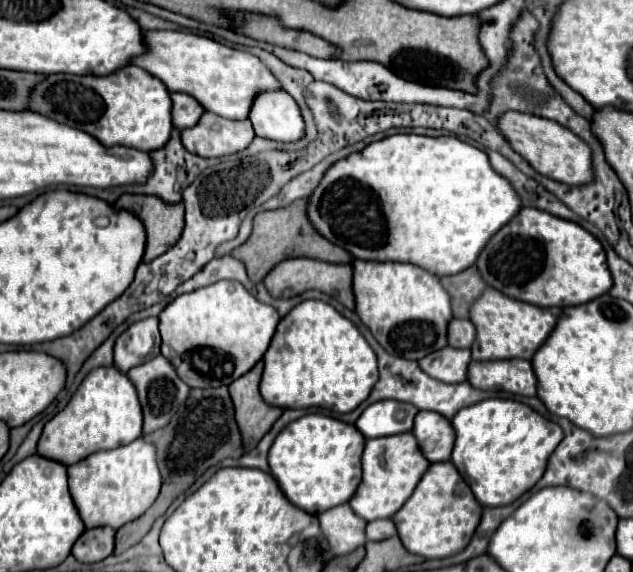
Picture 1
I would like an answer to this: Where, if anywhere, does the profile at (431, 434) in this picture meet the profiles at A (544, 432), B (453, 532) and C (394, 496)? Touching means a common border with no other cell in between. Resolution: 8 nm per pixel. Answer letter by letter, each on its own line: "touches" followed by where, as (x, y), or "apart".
A: touches (454, 439)
B: touches (439, 461)
C: touches (419, 447)

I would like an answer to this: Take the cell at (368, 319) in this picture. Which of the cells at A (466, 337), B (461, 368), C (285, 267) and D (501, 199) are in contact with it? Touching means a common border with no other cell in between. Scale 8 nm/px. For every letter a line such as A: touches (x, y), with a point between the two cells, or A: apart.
A: touches (447, 330)
B: touches (433, 351)
C: touches (352, 286)
D: touches (401, 262)

